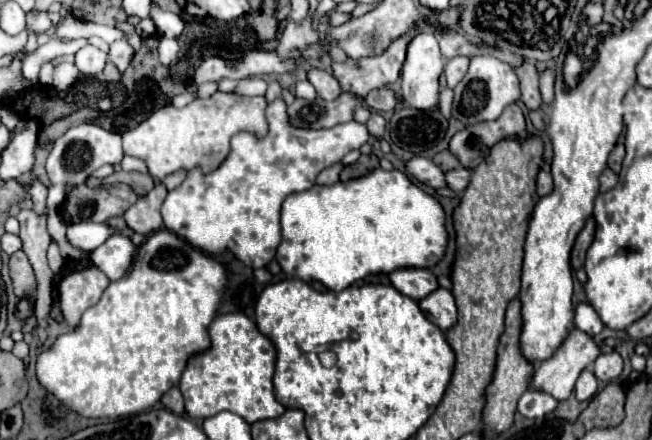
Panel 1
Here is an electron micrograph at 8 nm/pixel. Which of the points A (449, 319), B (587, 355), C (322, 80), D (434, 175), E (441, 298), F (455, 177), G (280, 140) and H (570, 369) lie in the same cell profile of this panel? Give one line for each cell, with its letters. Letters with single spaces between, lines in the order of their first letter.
A E
B H
C
D
F
G

